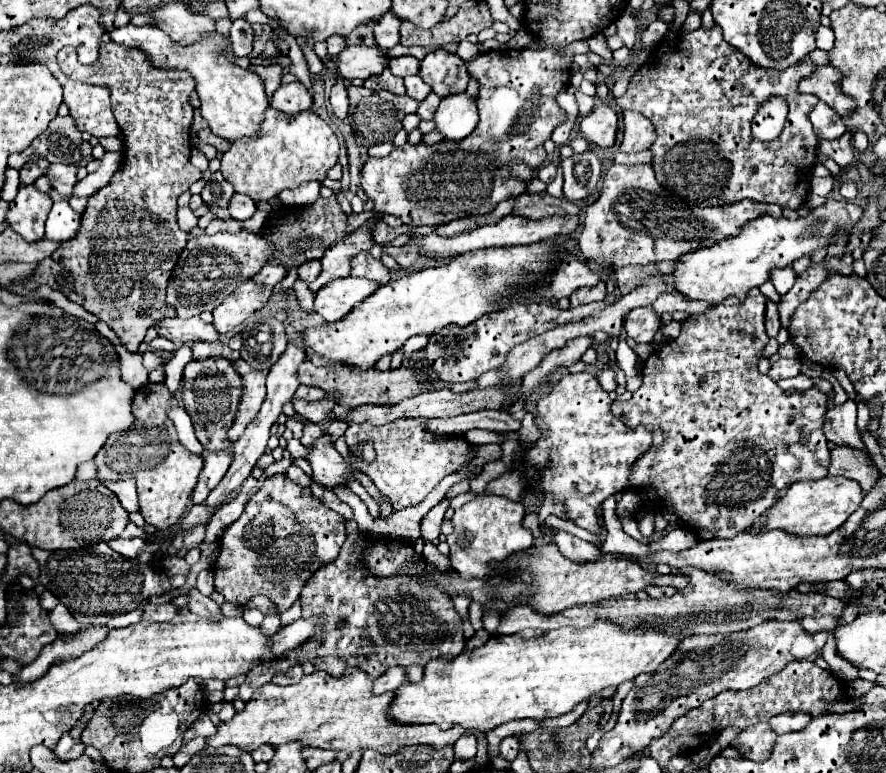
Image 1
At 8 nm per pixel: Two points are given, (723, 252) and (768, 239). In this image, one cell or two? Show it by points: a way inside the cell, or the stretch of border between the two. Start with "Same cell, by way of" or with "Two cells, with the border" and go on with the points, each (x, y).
Same cell, by way of (746, 253)

